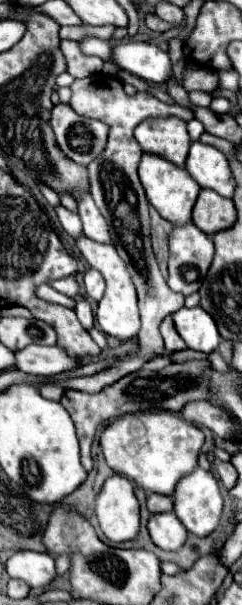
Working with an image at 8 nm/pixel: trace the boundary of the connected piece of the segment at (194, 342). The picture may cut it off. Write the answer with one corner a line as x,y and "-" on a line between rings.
200,306
180,308
178,312
174,312
172,318
174,318
174,326
176,326
178,334
188,344
188,348
200,350
206,354
210,354
218,348
222,338
220,338
220,332
216,328
216,322

